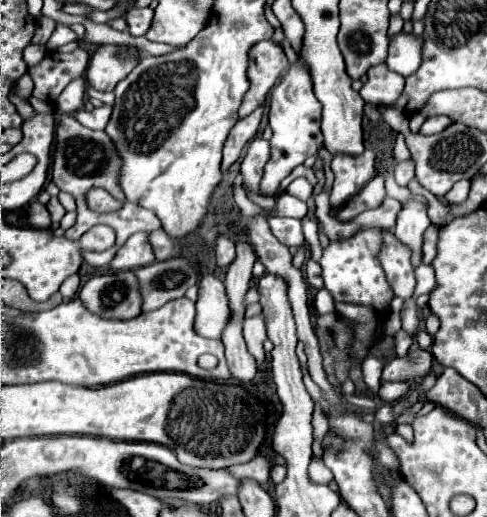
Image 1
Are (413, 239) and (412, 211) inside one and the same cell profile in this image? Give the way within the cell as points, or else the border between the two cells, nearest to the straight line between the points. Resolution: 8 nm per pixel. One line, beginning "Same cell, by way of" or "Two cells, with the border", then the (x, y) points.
Same cell, by way of (411, 236)

